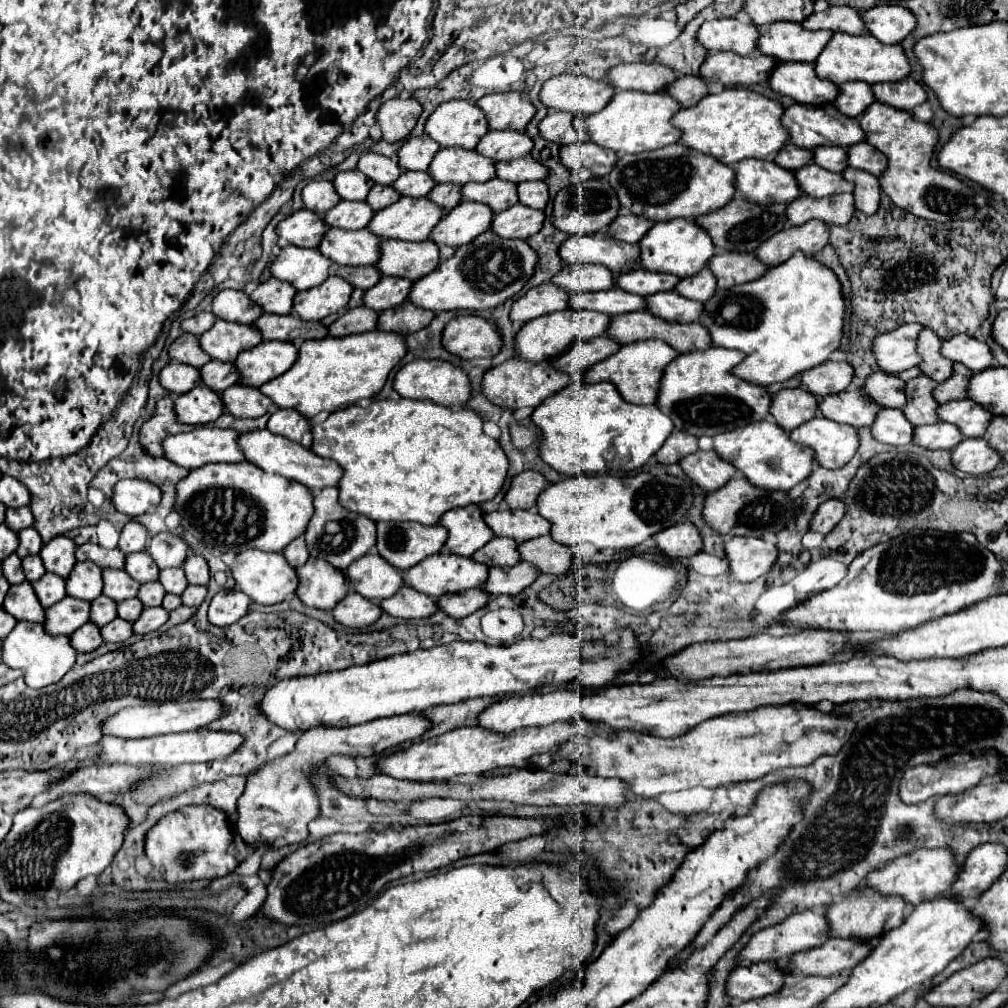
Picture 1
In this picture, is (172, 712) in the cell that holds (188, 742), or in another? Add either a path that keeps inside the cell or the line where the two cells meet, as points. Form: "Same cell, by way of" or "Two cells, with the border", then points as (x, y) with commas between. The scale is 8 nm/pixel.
Two cells, with the border (103, 736), (114, 736), (119, 737), (120, 739), (136, 740), (160, 735), (197, 731), (198, 729), (204, 728)

